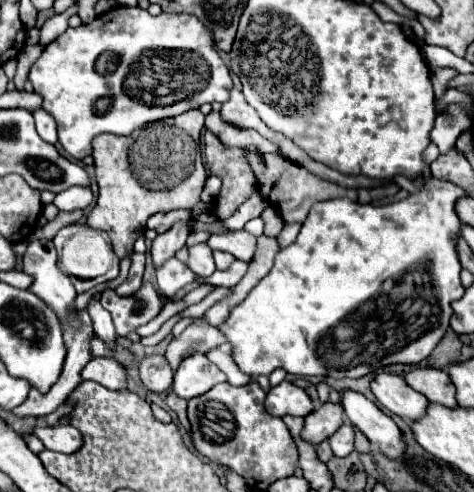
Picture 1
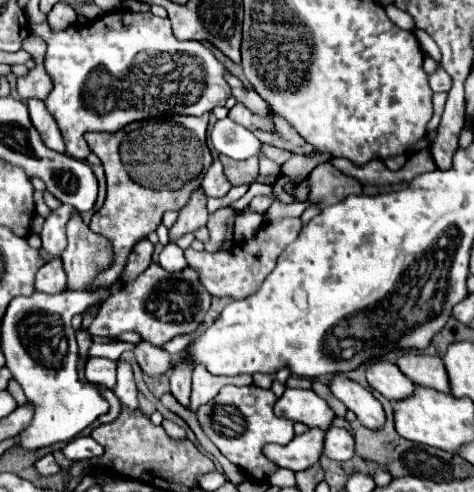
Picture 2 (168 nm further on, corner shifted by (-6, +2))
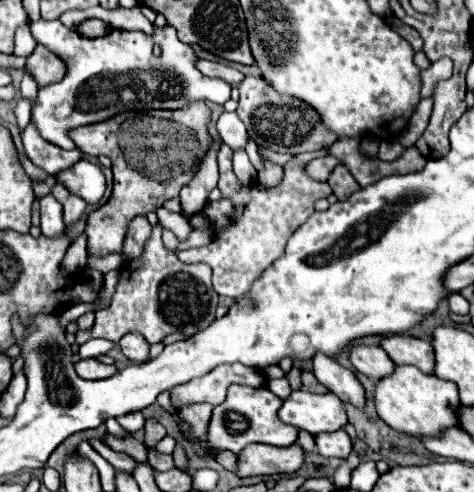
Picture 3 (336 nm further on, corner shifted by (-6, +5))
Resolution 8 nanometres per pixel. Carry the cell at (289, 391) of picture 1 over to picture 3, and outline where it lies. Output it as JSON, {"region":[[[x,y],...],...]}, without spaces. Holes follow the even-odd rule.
{"region":[[[306,389],[292,391],[290,397],[284,399],[278,417],[284,423],[304,429],[312,435],[342,429],[348,421],[346,413],[342,411],[342,403],[334,393],[318,395]]]}

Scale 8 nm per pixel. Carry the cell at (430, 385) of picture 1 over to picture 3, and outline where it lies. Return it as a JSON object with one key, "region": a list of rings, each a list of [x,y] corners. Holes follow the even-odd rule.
{"region":[[[392,335],[382,339],[382,349],[396,365],[414,365],[422,373],[432,375],[436,367],[434,347],[412,335]]]}

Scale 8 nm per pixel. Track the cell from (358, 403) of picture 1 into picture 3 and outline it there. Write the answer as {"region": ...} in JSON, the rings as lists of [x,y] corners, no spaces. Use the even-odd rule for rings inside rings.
{"region":[[[316,353],[312,365],[316,379],[326,385],[342,403],[352,403],[358,409],[366,407],[366,391],[350,369],[342,367],[330,357],[324,357],[322,353]]]}

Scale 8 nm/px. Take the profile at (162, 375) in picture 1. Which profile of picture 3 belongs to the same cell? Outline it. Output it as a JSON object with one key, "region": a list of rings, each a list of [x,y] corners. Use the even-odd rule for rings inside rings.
{"region":[[[130,333],[124,335],[118,345],[122,347],[122,353],[136,363],[146,363],[148,361],[148,353],[150,353],[150,343],[144,341],[144,337],[140,337],[138,333]]]}

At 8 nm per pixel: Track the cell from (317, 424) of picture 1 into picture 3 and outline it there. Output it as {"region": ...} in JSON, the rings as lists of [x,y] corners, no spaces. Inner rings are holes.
{"region":[[[252,443],[238,455],[238,475],[292,475],[304,463],[304,449],[294,443],[284,449],[264,443]]]}

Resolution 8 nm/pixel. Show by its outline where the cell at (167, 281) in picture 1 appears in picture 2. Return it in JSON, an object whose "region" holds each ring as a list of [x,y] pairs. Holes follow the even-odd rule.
{"region":[[[176,244],[164,246],[162,252],[160,252],[160,256],[158,256],[158,262],[168,272],[180,272],[182,268],[186,268],[186,260],[184,260],[182,248],[176,246]]]}

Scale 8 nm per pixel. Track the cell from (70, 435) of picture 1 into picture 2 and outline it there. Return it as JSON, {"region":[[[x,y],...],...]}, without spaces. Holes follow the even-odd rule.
{"region":[[[78,436],[76,440],[68,442],[62,452],[66,458],[72,460],[86,460],[86,458],[100,458],[104,454],[104,448],[92,438],[92,436]]]}

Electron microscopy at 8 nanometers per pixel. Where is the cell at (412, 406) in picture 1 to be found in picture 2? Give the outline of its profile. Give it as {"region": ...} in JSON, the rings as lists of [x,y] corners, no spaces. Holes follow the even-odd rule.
{"region":[[[374,362],[366,368],[368,384],[386,396],[390,402],[398,402],[408,398],[414,392],[414,382],[406,378],[396,364],[390,362]]]}

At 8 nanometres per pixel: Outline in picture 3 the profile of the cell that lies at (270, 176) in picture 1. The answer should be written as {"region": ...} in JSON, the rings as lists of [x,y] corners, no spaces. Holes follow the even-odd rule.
{"region":[[[336,165],[336,167],[334,167],[334,171],[332,171],[330,177],[328,177],[328,185],[332,187],[332,193],[334,193],[340,201],[348,199],[350,193],[354,193],[356,189],[360,189],[358,181],[352,177],[352,173],[350,173],[344,165]]]}

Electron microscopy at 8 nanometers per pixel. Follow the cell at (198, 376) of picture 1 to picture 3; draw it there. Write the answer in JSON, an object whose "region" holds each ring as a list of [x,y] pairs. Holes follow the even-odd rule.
{"region":[[[220,365],[212,373],[204,377],[196,377],[184,385],[178,385],[172,393],[174,407],[182,407],[188,403],[212,403],[218,405],[226,397],[226,389],[232,383],[248,385],[248,387],[262,387],[266,383],[264,373],[260,369],[236,365]]]}

